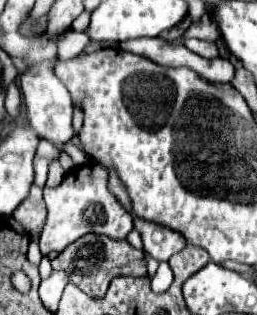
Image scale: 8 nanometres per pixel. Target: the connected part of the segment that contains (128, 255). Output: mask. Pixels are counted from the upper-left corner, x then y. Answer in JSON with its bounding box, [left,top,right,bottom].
[52,235,146,299]

